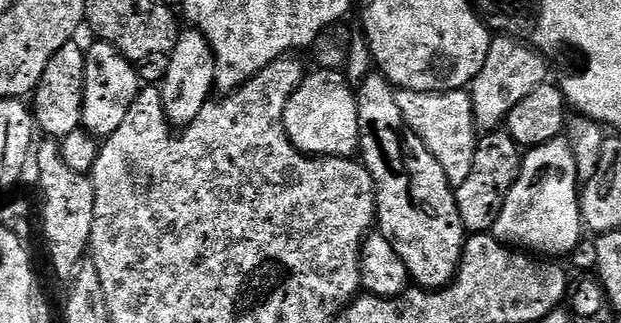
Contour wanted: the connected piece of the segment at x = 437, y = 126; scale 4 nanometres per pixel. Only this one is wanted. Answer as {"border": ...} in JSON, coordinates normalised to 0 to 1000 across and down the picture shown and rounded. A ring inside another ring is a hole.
{"border":[[[638,279],[639,325],[646,337],[646,362],[684,437],[691,474],[704,486],[704,498],[717,523],[720,557],[736,582],[749,563],[762,523],[762,486],[775,418],[765,390],[762,313],[757,279],[744,282],[652,282]]]}

